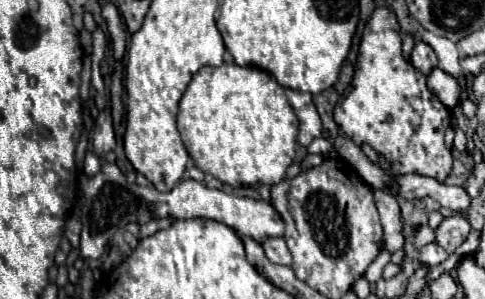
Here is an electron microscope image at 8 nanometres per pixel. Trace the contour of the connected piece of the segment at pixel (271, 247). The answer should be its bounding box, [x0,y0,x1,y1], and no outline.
[261,238,291,266]

